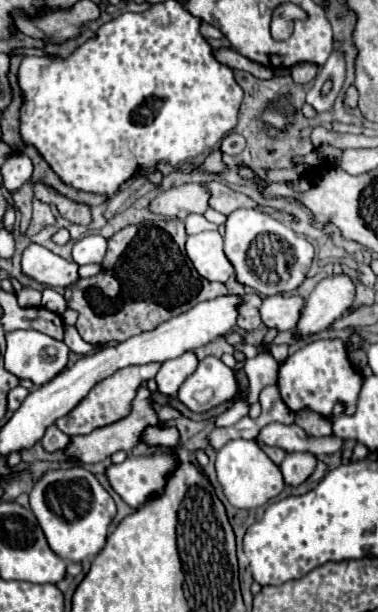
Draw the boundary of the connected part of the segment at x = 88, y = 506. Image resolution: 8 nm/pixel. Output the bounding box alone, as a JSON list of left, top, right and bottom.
[29,466,117,562]

